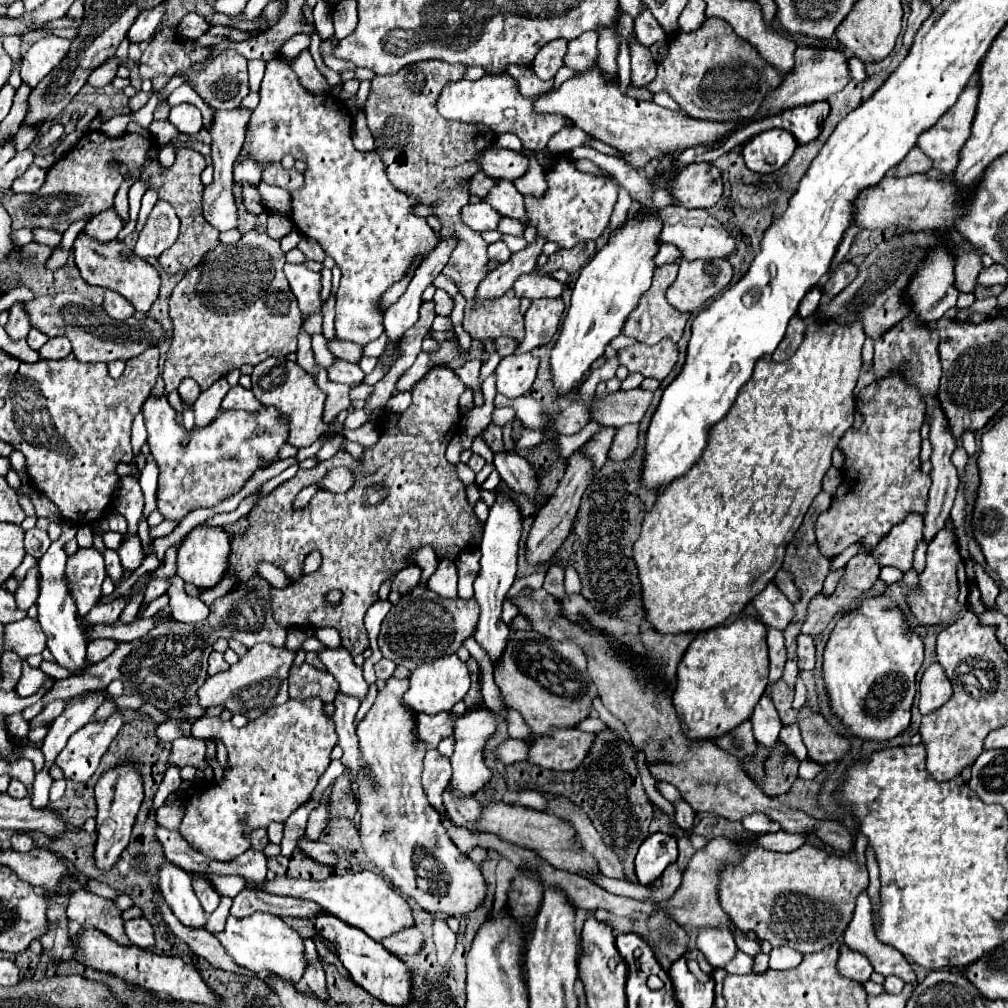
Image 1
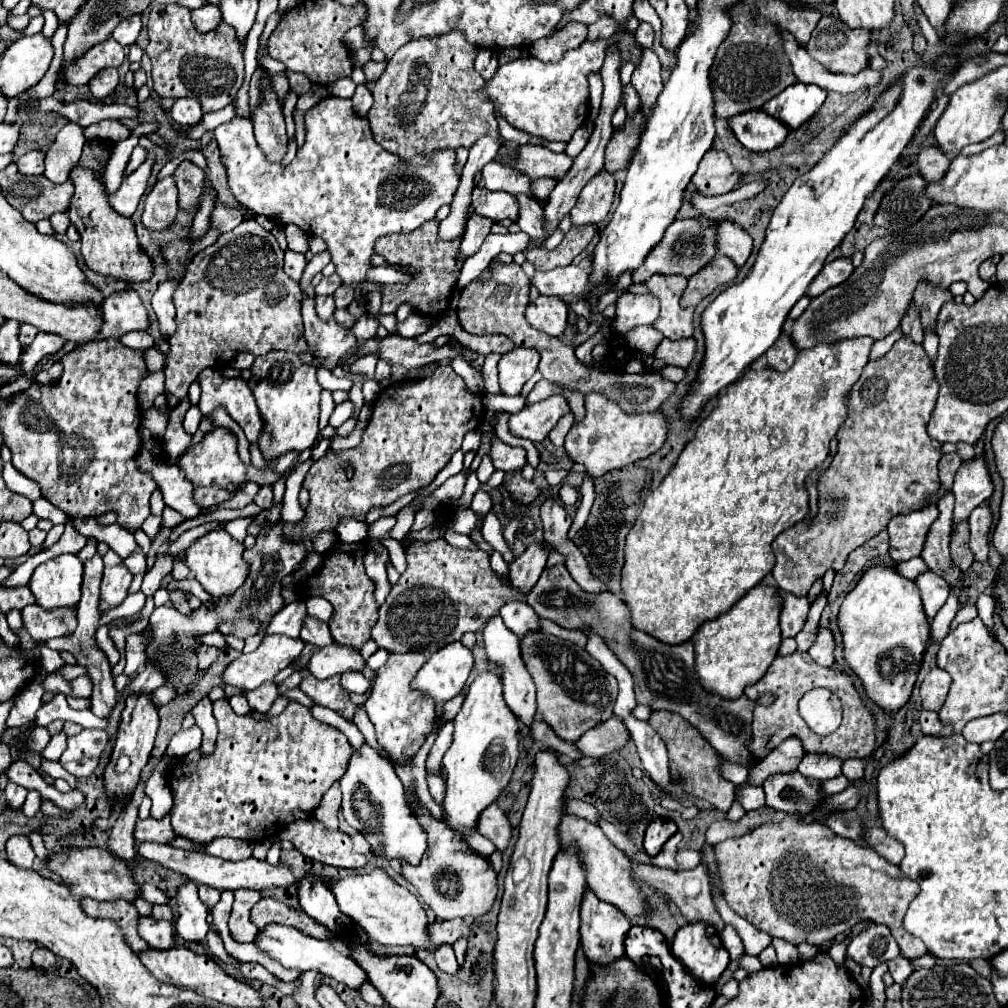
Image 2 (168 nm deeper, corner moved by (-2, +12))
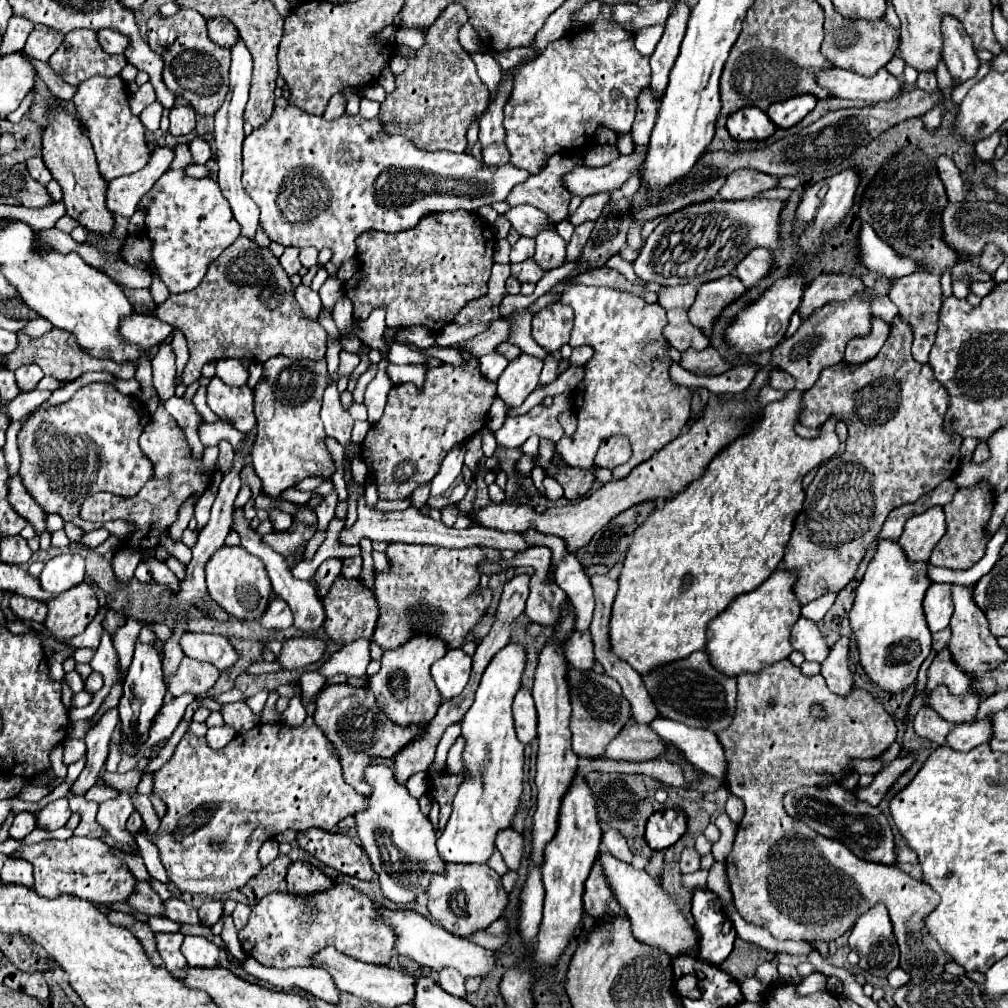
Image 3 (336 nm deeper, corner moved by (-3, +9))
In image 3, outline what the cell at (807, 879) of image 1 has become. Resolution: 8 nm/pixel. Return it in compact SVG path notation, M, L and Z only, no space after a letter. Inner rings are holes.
M780 660L772 666L766 666L764 670L752 674L752 672L742 672L738 674L738 704L736 704L736 714L730 722L728 728L720 730L716 736L724 748L724 754L726 754L726 762L728 762L728 774L724 778L724 784L726 788L738 796L744 806L746 806L746 814L742 818L742 822L738 824L738 832L736 832L736 838L734 838L734 846L732 846L732 852L728 854L726 858L726 872L728 872L728 880L730 880L730 888L732 888L732 894L734 894L734 904L738 908L738 914L746 920L746 922L752 922L752 924L758 924L762 928L768 928L770 934L778 940L826 940L826 942L832 942L836 938L840 938L846 930L852 928L852 924L856 922L856 918L866 912L870 908L870 904L876 904L876 902L882 902L886 904L888 912L890 912L890 920L892 920L892 926L894 926L894 934L896 934L896 940L898 940L898 946L900 946L900 968L904 968L904 972L908 972L910 976L920 976L920 970L928 970L932 974L944 974L944 966L948 962L952 962L952 956L948 952L944 952L940 948L940 944L930 936L930 932L924 928L924 918L940 904L940 896L926 884L926 882L920 882L920 880L914 880L910 878L906 872L902 872L900 868L896 866L884 866L884 864L872 864L872 862L864 862L860 858L856 858L844 844L840 844L838 840L832 840L832 838L826 838L822 834L818 834L816 830L808 828L802 820L796 820L796 818L790 818L784 810L784 804L782 804L782 798L792 792L792 788L800 788L800 786L816 786L816 788L826 788L830 784L838 784L842 778L846 778L850 772L852 772L852 760L854 758L878 758L882 756L888 746L896 740L896 724L894 724L894 718L886 712L886 708L876 702L866 690L862 688L856 688L850 696L836 696L832 692L828 692L826 684L824 684L824 678L818 674L818 676L804 676L800 672L800 668L792 666L790 660ZM812 704L820 704L824 708L824 716L822 718L816 718L810 714L812 710Z

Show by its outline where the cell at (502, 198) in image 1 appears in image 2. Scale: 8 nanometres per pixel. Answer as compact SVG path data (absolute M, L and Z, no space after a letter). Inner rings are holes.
M515 195L519 201L519 219L517 225L523 233L531 235L531 239L543 239L543 209L541 203L529 195Z

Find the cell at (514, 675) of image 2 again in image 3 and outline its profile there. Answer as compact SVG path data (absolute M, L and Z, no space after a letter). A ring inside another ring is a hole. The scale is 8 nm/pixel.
M520 688L514 700L514 720L516 734L522 744L530 744L536 738L536 708L530 690Z

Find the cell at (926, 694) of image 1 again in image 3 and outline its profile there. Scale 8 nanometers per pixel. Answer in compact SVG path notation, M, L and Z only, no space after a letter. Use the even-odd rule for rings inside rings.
M940 686L930 692L930 708L936 710L944 720L954 724L972 724L976 722L980 698L972 696L972 704L966 704L970 696L952 696L948 688Z

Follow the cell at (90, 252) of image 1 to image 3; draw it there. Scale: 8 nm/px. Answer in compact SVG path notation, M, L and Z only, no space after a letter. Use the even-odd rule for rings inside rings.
M54 98L54 102L48 106L48 124L42 130L42 158L48 166L50 174L58 180L62 192L64 192L64 204L68 208L68 214L74 220L80 220L82 226L86 226L92 232L108 234L112 232L112 212L108 212L104 204L108 182L98 172L98 164L94 160L94 148L88 140L88 136L82 132L80 122L58 104L60 98Z

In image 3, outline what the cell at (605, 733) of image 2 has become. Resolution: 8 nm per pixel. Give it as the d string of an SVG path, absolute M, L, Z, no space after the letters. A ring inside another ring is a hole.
M626 724L620 736L616 736L612 744L608 744L608 758L646 762L664 756L666 748L668 744L660 740L660 736L652 732L648 724Z

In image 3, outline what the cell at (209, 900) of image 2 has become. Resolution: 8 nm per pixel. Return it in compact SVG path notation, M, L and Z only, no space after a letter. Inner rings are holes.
M208 900L198 910L198 918L204 926L214 926L220 920L220 916L222 916L222 902L218 900Z

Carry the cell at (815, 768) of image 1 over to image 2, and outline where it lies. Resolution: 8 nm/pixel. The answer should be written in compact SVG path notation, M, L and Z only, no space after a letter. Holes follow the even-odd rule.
M845 759L845 761L843 761L843 775L845 775L849 781L863 779L863 767L865 767L865 763L863 763L861 759Z

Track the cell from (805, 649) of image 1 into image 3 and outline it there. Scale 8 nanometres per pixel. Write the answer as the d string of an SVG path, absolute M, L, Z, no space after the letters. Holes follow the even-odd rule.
M842 636L842 640L836 642L836 646L832 646L828 660L824 660L822 664L822 676L826 680L826 686L830 692L838 696L848 696L856 686L854 674L848 666L848 646L850 646L850 638Z

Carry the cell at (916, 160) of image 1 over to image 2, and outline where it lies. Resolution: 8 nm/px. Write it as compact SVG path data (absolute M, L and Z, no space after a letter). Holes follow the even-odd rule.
M923 147L915 157L917 171L925 181L933 181L935 177L943 177L949 163L951 163L951 159L939 147Z

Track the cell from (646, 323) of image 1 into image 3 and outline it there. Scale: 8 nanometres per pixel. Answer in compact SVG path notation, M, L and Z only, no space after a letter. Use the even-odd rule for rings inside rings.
M664 286L658 296L660 296L660 306L668 314L668 324L664 328L664 336L670 340L670 344L684 352L688 348L704 350L710 346L710 340L700 328L694 328L688 320L688 308L692 306L696 298L698 288L696 286Z

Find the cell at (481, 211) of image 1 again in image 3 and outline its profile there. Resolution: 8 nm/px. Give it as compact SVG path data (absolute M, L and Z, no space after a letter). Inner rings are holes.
M526 204L512 208L504 216L510 220L510 224L516 232L520 232L522 236L528 236L528 238L536 238L536 234L540 230L552 226L552 220L544 212L540 212L534 206L526 206Z

